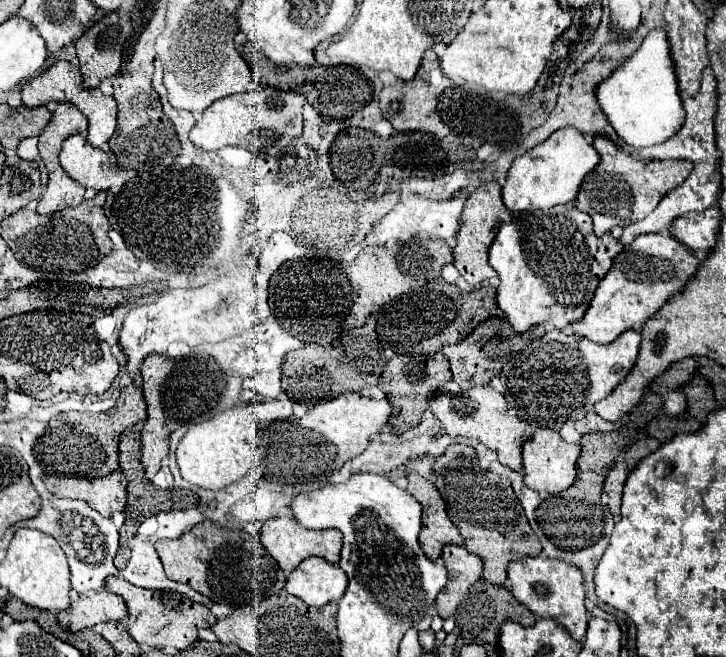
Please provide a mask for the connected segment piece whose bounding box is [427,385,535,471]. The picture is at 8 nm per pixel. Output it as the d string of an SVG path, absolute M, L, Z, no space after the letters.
M477 385L477 387L461 387L459 393L435 393L431 397L429 409L435 413L439 421L443 421L443 429L453 437L473 437L485 447L497 451L499 461L511 471L523 471L521 465L521 445L535 433L521 415L513 415L509 411L509 399L505 399L503 385Z

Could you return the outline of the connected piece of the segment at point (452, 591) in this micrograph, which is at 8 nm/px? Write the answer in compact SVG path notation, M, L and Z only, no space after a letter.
M459 545L443 547L441 557L445 561L445 569L449 571L449 583L443 587L441 595L437 595L435 607L443 619L449 619L469 587L481 579L483 561Z

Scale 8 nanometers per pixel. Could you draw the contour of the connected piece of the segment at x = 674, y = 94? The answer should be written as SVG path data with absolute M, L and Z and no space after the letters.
M659 27L651 29L641 47L597 85L595 97L601 113L613 125L617 135L631 147L653 147L677 135L685 125L685 109L679 97L667 31Z

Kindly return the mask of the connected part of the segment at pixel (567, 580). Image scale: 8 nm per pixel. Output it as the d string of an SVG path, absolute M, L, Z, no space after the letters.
M539 555L539 557L529 557L509 563L507 573L511 583L509 585L511 593L533 615L561 623L575 641L581 641L585 637L587 631L587 609L583 605L585 589L583 589L583 575L577 567L571 567L569 563L559 559L549 559Z

